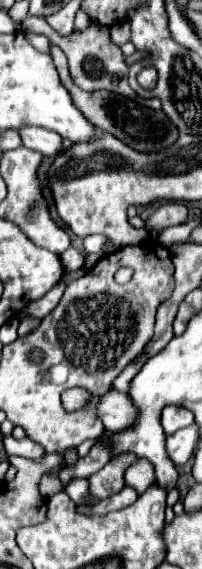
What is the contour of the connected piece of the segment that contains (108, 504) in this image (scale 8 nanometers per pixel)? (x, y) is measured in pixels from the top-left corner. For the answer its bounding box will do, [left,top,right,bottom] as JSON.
[78,487,138,515]

